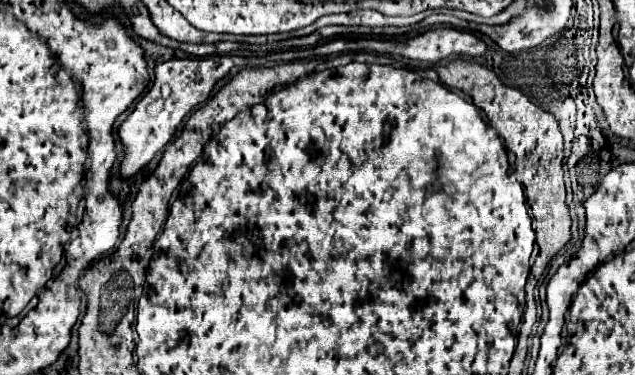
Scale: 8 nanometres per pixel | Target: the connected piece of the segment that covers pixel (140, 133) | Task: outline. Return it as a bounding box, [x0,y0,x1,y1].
[118,55,242,179]

